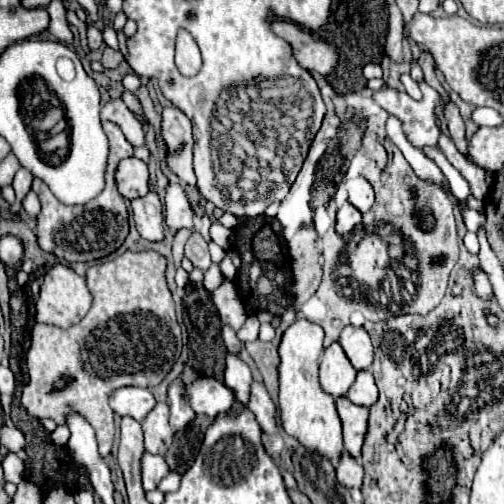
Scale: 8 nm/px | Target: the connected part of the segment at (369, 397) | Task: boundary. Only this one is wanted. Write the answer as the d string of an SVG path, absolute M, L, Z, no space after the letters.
M366 370L366 372L358 372L356 374L356 380L354 384L350 386L350 392L346 394L346 398L354 404L360 404L360 406L372 406L378 398L378 388L374 384L374 378L372 374Z

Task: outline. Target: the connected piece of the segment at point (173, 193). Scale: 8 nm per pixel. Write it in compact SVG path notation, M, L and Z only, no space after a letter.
M170 184L164 196L164 220L166 226L176 232L180 228L194 226L194 212L188 204L184 188L180 184Z

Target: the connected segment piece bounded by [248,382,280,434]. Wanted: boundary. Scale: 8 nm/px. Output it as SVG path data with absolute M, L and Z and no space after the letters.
M252 382L252 394L250 394L250 404L248 408L254 412L260 428L266 432L266 434L276 434L280 424L276 420L276 406L272 402L272 398L268 396L264 384L258 384L258 382Z

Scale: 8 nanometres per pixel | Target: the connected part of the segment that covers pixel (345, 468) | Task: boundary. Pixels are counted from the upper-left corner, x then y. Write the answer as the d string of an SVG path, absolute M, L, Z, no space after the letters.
M342 452L338 464L336 464L336 476L338 476L338 482L342 486L356 486L360 488L362 484L362 466L358 464L358 460L354 460L354 456L350 456L348 452Z

